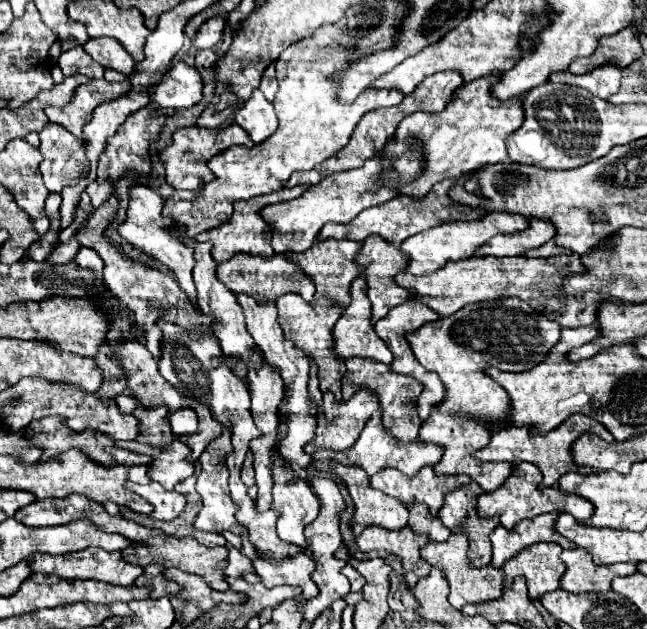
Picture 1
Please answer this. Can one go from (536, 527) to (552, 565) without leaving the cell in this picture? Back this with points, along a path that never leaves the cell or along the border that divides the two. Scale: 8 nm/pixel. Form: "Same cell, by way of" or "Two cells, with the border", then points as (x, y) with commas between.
Two cells, with the border (502, 568), (503, 564), (506, 564), (507, 560), (510, 560), (515, 554), (537, 542), (556, 542), (564, 549)

